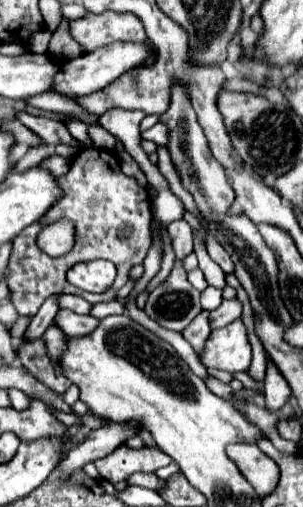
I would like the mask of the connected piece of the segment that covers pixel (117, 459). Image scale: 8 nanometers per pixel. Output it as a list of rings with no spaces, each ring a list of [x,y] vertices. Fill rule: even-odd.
[[[120,445],[114,453],[110,453],[104,459],[98,459],[94,465],[104,479],[108,479],[110,483],[118,483],[118,481],[124,481],[130,473],[136,473],[136,471],[152,473],[158,467],[164,467],[170,463],[172,459],[164,455],[164,451],[160,449],[154,449],[154,447],[132,449],[132,447]]]

